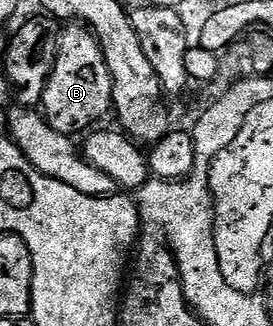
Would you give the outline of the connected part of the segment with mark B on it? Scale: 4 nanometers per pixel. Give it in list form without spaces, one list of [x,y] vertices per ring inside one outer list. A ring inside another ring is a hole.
[[[69,24],[60,31],[57,39],[57,59],[41,97],[43,117],[55,132],[66,136],[80,135],[97,122],[113,105],[113,81],[101,51],[101,45],[84,25]]]

